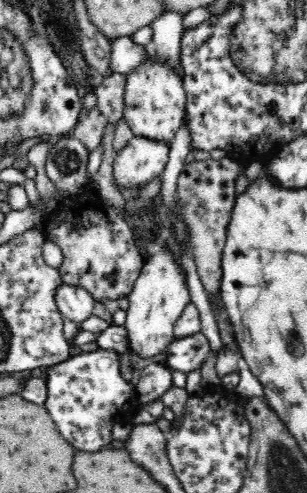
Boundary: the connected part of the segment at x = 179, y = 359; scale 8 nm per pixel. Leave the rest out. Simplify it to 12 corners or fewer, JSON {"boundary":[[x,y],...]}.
{"boundary":[[202,332],[167,345],[172,370],[201,369],[211,353]]}

